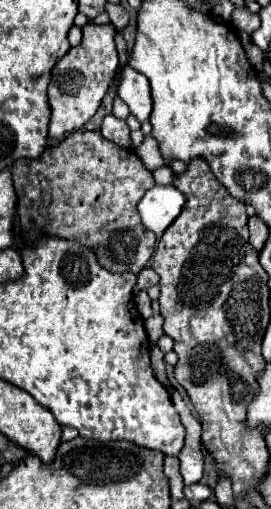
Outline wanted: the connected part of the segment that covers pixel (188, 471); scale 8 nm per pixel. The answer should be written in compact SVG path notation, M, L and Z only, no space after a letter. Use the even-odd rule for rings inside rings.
M168 389L168 391L170 391L170 399L172 399L172 403L174 403L176 411L180 413L180 419L186 427L186 445L178 455L180 473L184 477L184 483L192 485L192 483L202 479L202 459L204 457L202 457L202 451L200 451L200 423L190 413L190 409L186 407L180 393L176 389Z

